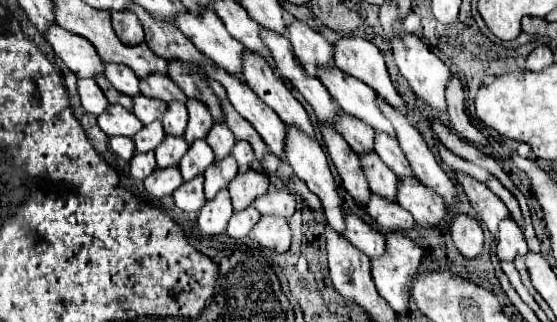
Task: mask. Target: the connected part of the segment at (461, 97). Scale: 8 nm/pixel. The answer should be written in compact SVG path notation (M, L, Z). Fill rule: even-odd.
M451 74L447 82L447 116L457 134L461 134L465 140L473 142L475 146L487 148L489 142L487 138L471 124L469 116L465 114L465 92L463 92L463 82L455 74Z

